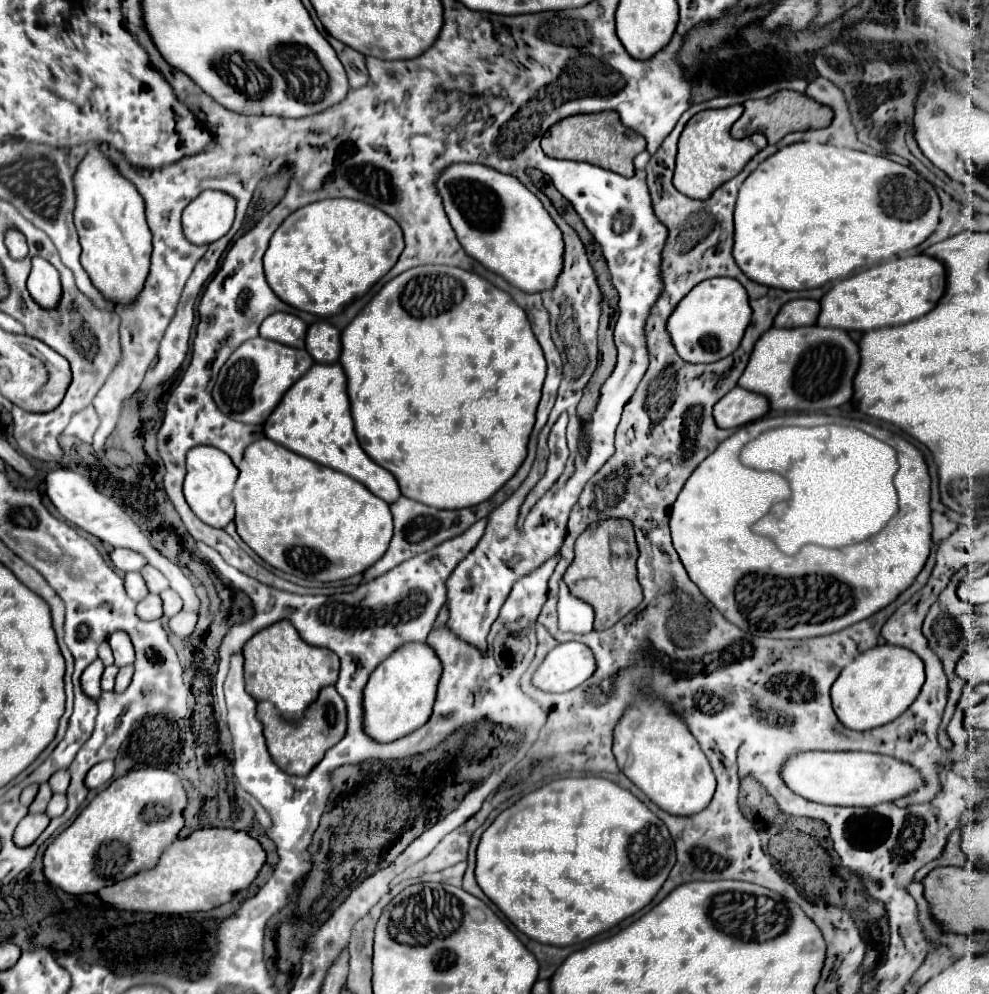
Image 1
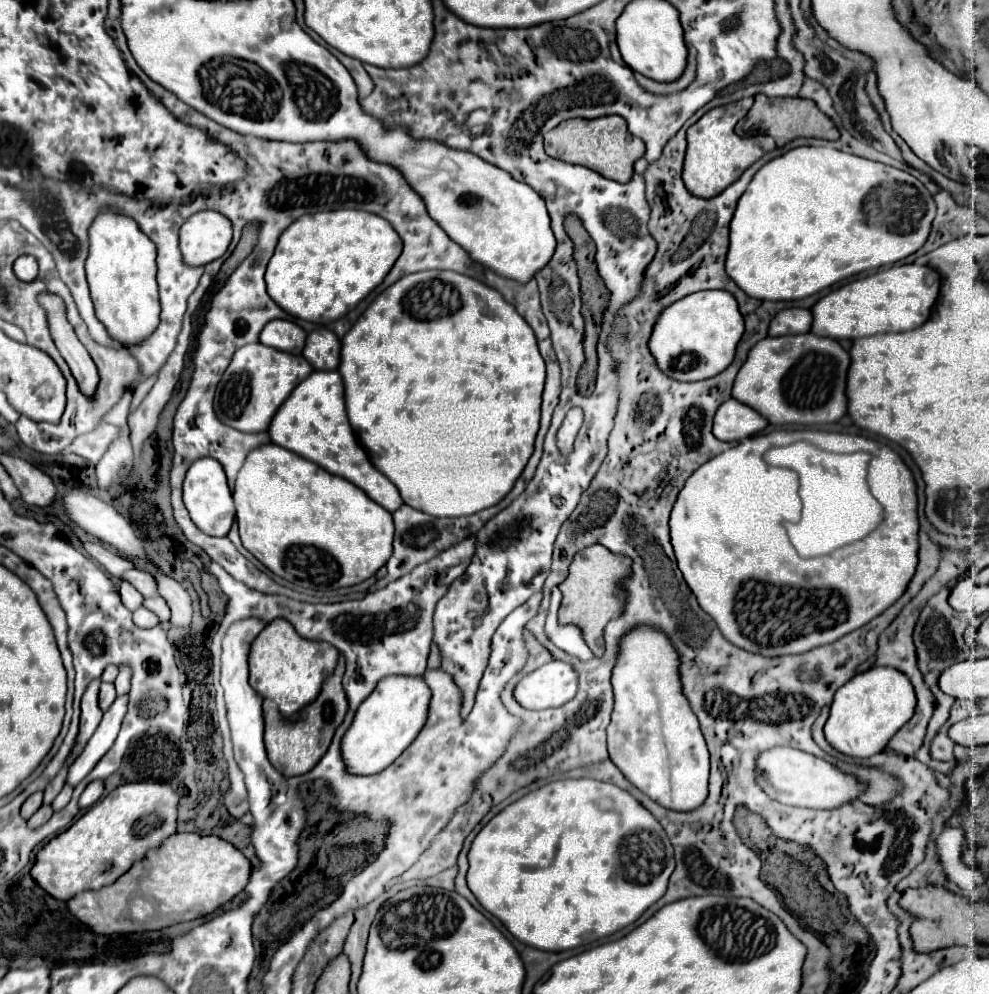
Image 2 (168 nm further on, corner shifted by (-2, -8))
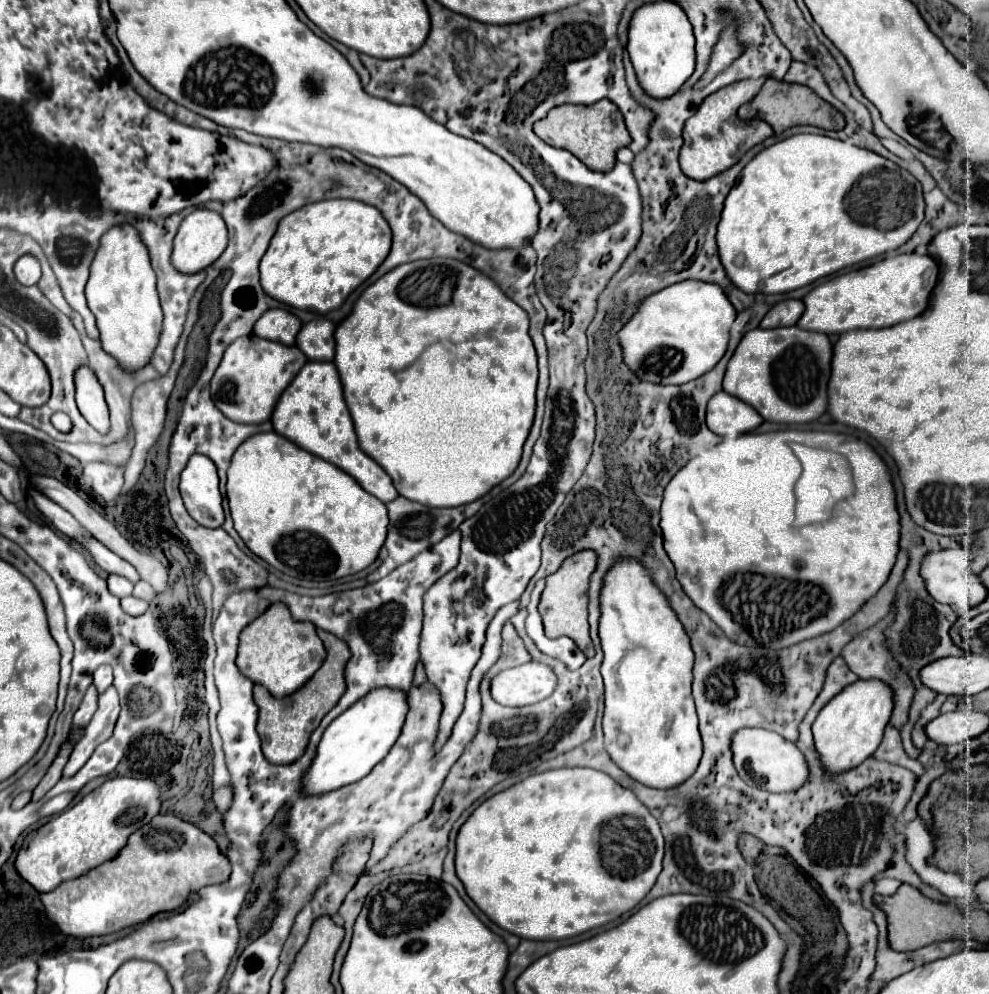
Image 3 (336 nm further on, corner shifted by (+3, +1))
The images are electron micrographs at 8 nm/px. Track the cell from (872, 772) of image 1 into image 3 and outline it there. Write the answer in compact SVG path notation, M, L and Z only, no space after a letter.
M752 727L738 729L732 737L730 749L738 775L752 787L760 787L772 793L786 793L786 791L796 791L808 779L808 765L800 749L774 731L752 729Z

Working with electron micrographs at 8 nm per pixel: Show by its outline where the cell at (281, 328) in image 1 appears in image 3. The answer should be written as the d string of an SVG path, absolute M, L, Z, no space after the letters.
M268 309L254 325L254 335L284 345L294 345L302 321L286 309Z

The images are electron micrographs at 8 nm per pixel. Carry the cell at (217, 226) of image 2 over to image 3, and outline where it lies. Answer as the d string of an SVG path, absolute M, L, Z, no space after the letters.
M198 209L182 221L182 225L174 237L172 265L174 265L174 269L178 269L180 273L186 273L186 275L204 271L206 267L210 267L210 263L214 263L224 253L226 245L228 245L228 231L226 231L226 223L222 221L222 217L216 211Z

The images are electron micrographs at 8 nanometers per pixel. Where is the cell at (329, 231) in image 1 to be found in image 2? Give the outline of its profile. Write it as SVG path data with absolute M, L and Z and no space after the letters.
M329 210L295 220L279 238L265 272L269 296L291 316L315 324L343 318L389 274L401 254L399 234L377 214Z

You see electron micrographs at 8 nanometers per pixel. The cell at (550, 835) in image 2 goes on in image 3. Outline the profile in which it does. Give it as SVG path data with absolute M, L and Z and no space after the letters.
M564 767L564 769L552 769L538 775L530 775L524 781L488 797L480 807L476 807L472 815L466 819L466 823L460 827L458 837L456 837L456 875L462 881L468 897L498 927L522 939L558 941L558 939L580 935L594 927L602 927L614 921L616 917L620 917L622 913L634 909L656 883L656 877L662 871L662 855L664 855L664 839L658 827L658 821L650 815L650 811L638 801L638 797L630 789L624 789L602 771L584 769L584 767L574 767L574 769Z

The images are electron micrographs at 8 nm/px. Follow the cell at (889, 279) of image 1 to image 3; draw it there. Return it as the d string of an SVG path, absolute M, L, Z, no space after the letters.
M906 253L906 255L894 255L886 257L882 261L876 261L868 267L838 275L828 279L826 283L814 287L804 299L806 299L806 309L802 317L798 319L800 329L808 331L818 331L818 333L844 333L852 329L882 329L890 327L908 319L914 319L928 307L930 293L938 281L938 263L930 255L918 255L918 253Z

